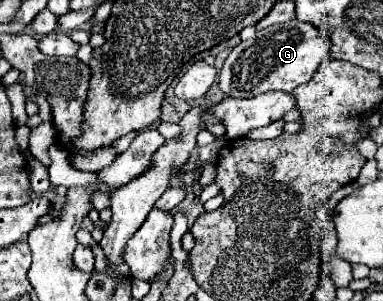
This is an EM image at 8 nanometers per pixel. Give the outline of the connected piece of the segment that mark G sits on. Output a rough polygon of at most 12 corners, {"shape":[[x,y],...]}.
{"shape":[[286,21],[238,43],[220,71],[230,97],[294,91],[330,39]]}

